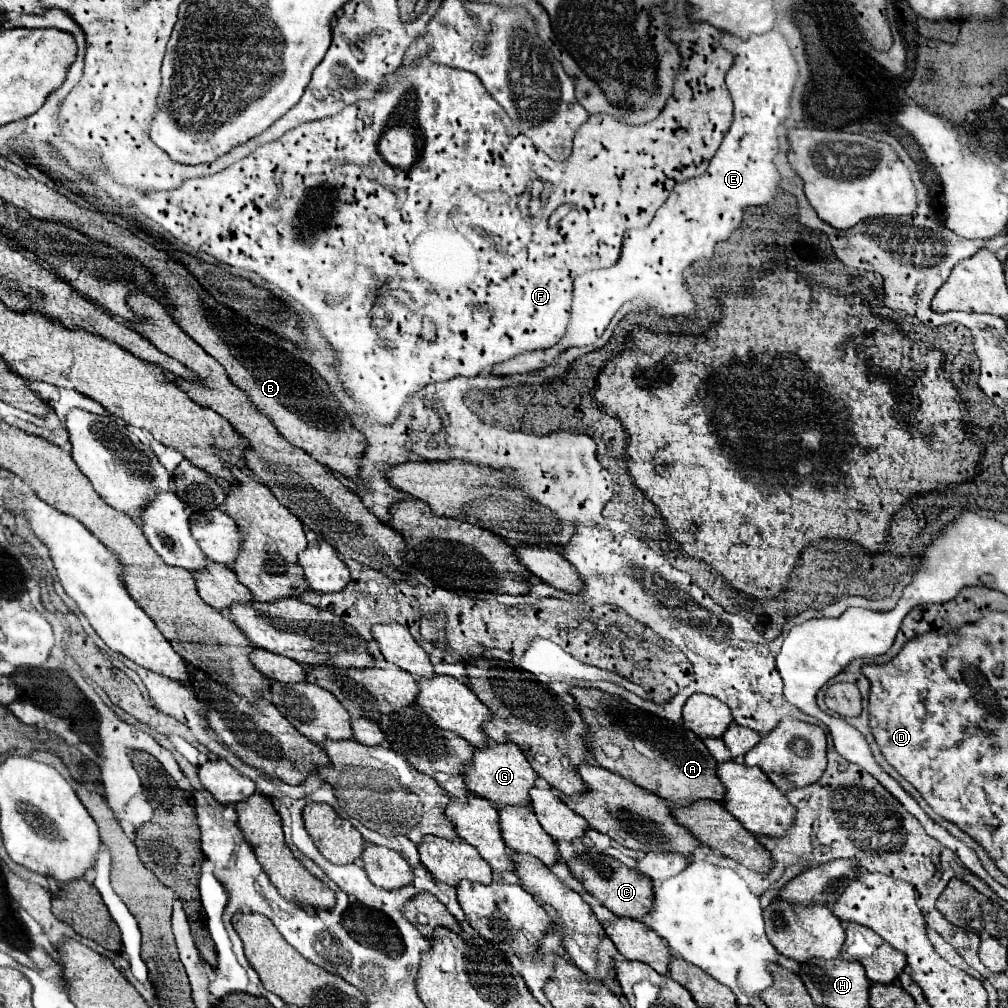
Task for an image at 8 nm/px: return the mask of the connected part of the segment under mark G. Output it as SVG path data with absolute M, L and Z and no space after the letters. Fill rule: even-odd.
M488 740L484 748L474 748L474 762L466 766L468 770L462 774L468 790L476 796L488 798L496 802L496 806L512 806L512 804L528 804L528 790L534 786L534 780L538 774L528 764L526 756L520 752L520 748L514 742L498 744L494 740Z

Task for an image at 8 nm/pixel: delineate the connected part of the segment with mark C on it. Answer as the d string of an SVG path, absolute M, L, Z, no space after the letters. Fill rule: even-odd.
M588 850L588 852L576 854L570 862L566 862L566 866L570 868L572 876L584 886L584 890L588 894L592 894L602 906L606 906L616 916L640 920L644 914L650 912L650 908L652 908L650 878L636 872L634 868L624 866L620 860L606 856L606 854L598 854L598 852L594 852L594 856L592 856L592 852Z

